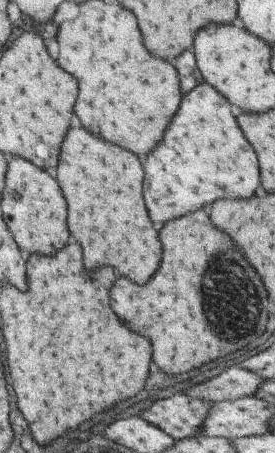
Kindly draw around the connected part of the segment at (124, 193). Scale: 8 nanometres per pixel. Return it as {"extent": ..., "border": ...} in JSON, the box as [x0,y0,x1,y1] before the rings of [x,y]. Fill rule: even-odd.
{"extent":[57,127,161,285],"border":[[[75,127],[65,137],[57,183],[67,199],[67,225],[75,241],[83,247],[87,269],[113,265],[117,275],[145,285],[161,263],[161,243],[143,201],[143,167],[137,155],[93,137],[83,127]]]}

